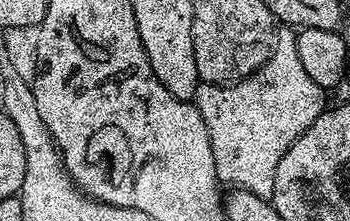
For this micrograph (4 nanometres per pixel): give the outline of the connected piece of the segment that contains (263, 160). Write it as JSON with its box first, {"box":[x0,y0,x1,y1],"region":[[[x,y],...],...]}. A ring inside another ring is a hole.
{"box":[195,26,327,198],"region":[[[285,26],[276,33],[273,49],[260,70],[252,72],[246,80],[238,80],[236,84],[198,83],[195,103],[203,122],[207,126],[207,134],[211,138],[211,150],[215,154],[215,170],[217,179],[222,185],[233,188],[246,188],[257,196],[269,198],[275,186],[275,172],[280,159],[287,150],[307,130],[321,112],[327,108],[325,102],[326,89],[319,85],[303,70],[303,62],[299,62],[297,49],[297,32]]]}

